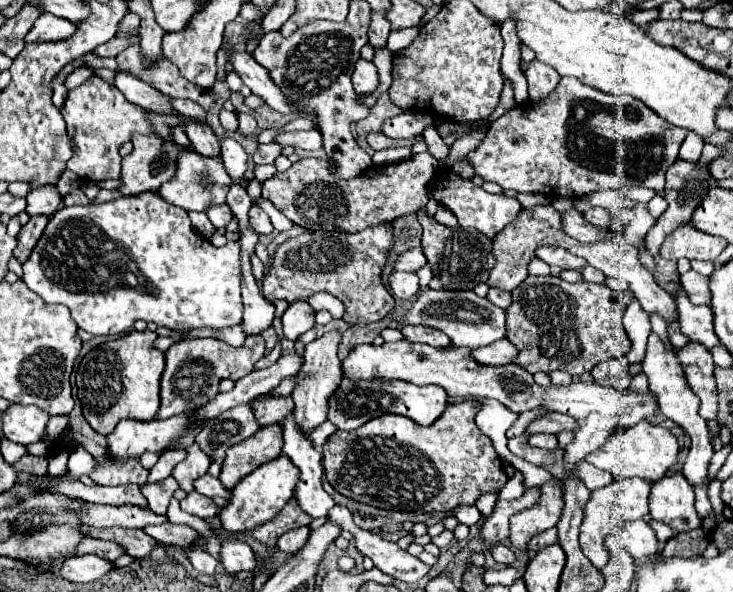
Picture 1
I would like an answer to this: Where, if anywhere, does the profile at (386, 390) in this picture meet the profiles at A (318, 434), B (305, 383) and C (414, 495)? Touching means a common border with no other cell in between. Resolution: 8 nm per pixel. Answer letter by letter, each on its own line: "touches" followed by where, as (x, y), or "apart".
A: touches (332, 423)
B: touches (330, 396)
C: touches (398, 415)

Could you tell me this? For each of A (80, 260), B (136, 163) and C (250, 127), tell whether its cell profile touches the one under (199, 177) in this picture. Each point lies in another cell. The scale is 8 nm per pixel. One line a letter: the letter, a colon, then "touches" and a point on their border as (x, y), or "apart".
A: touches (171, 204)
B: touches (174, 169)
C: apart

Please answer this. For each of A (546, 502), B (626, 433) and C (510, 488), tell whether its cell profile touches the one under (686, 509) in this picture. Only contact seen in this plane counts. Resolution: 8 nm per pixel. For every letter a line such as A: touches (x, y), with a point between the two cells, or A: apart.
A: apart
B: touches (663, 476)
C: apart

